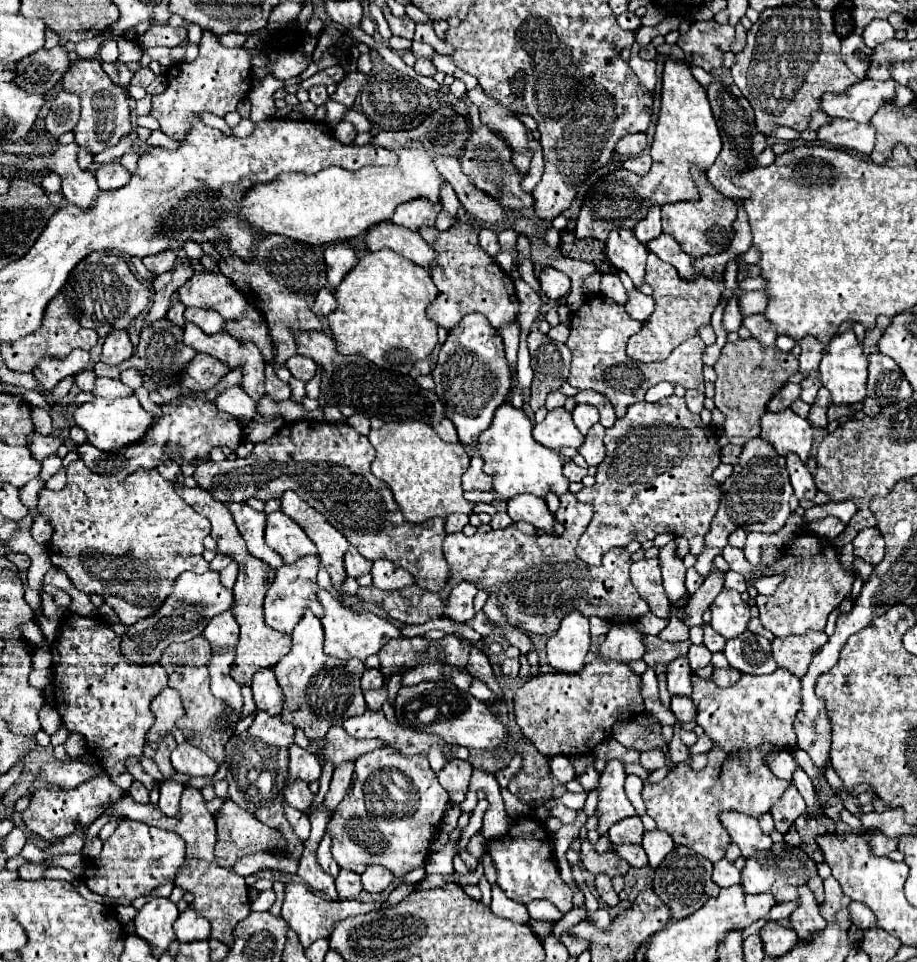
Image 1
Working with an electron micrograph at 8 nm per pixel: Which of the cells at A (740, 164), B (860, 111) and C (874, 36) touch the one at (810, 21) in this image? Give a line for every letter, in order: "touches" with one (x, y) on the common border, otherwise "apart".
A: touches (748, 102)
B: touches (834, 92)
C: apart

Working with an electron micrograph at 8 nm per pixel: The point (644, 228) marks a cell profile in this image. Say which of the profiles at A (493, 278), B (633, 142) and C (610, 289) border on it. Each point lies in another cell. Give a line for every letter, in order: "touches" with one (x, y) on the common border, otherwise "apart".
A: apart
B: apart
C: apart

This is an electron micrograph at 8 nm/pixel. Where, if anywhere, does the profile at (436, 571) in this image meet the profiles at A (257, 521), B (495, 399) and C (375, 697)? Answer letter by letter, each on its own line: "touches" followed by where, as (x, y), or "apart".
A: touches (236, 502)
B: apart
C: apart

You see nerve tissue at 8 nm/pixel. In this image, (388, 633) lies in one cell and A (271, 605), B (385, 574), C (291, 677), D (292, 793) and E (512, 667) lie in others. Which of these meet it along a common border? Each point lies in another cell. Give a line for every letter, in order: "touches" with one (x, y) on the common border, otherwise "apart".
A: touches (320, 604)
B: apart
C: touches (330, 655)
D: apart
E: apart

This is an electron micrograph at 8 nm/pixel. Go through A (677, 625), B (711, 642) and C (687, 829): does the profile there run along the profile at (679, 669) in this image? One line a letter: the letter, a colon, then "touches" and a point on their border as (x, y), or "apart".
A: apart
B: apart
C: touches (691, 684)

